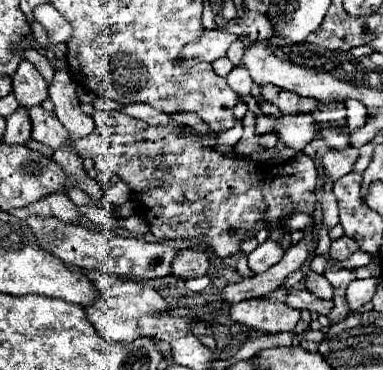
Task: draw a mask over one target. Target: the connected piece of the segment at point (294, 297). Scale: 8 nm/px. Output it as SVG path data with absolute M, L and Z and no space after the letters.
M288 287L286 303L290 307L294 307L294 309L308 309L308 311L316 311L316 313L322 313L322 315L328 315L330 309L334 307L332 301L318 299L310 291L306 291L306 289L304 291L302 289L294 289L294 287Z

